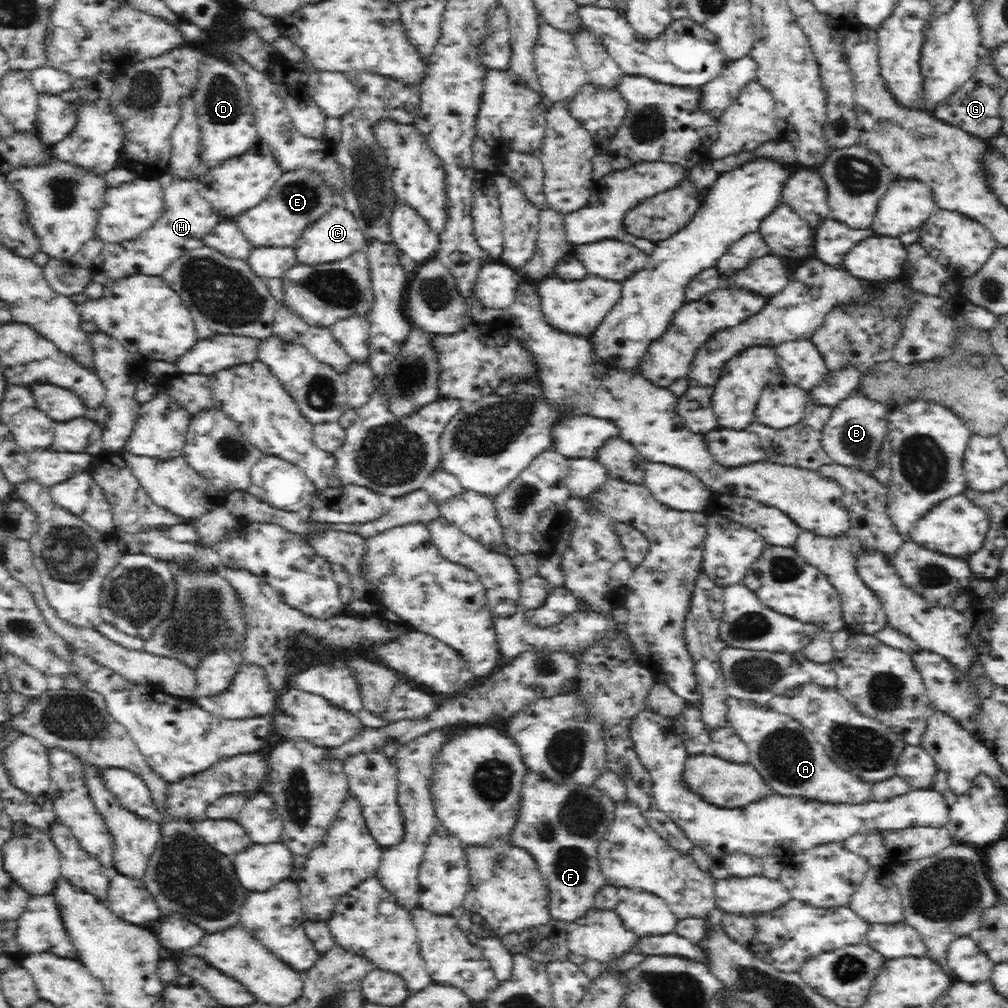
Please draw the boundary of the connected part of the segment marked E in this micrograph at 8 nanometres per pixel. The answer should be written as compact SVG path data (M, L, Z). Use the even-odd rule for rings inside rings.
M298 167L283 171L270 189L268 196L256 206L234 217L240 230L250 239L254 248L259 246L294 246L305 228L322 218L336 206L342 206L340 192L336 192L318 169Z

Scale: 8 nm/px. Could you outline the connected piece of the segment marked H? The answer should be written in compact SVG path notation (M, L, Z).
M170 171L157 179L163 190L164 206L154 226L142 231L135 239L126 239L113 245L104 243L100 253L93 259L90 267L93 281L105 288L128 276L161 276L177 258L202 248L205 245L204 238L223 219L219 210L200 195L195 181L180 179Z

